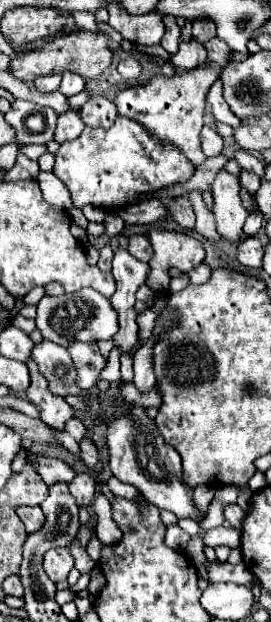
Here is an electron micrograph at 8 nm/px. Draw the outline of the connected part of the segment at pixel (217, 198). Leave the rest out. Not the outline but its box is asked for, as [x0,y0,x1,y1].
[211,169,247,241]

